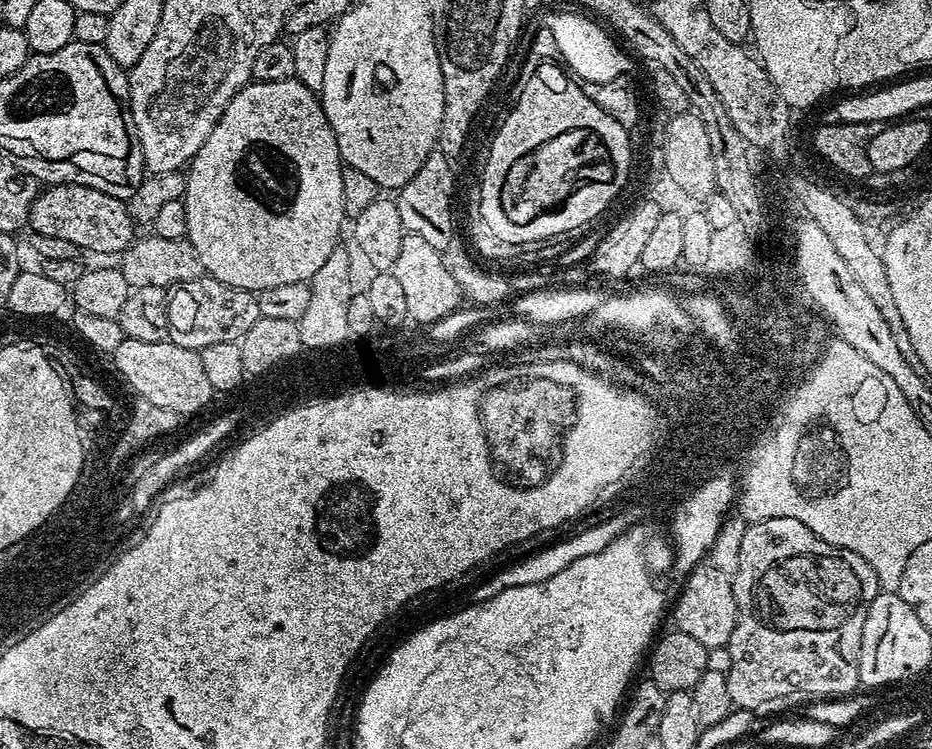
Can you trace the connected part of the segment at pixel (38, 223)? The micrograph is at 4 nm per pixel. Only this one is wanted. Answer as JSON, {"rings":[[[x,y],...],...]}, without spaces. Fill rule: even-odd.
{"rings":[[[53,184],[41,190],[30,206],[27,227],[38,234],[74,242],[78,250],[105,252],[113,257],[123,254],[138,236],[137,225],[125,201],[81,184]]]}

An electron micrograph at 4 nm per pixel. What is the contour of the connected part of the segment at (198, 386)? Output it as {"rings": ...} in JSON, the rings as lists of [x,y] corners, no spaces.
{"rings":[[[125,339],[114,354],[120,376],[133,388],[136,396],[149,399],[188,418],[191,412],[204,408],[214,399],[210,378],[202,370],[199,351],[183,348],[171,342],[138,342]]]}

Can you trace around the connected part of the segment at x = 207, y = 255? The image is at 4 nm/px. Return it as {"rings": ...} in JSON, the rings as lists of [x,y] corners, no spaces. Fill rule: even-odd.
{"rings":[[[293,78],[282,82],[250,82],[234,98],[230,98],[230,106],[218,118],[214,130],[210,130],[210,138],[202,142],[198,154],[186,168],[186,181],[182,197],[188,233],[186,239],[198,250],[198,258],[202,258],[202,266],[207,275],[213,276],[218,282],[226,282],[235,288],[245,288],[247,292],[259,293],[270,286],[286,286],[286,282],[311,281],[326,258],[341,243],[340,231],[344,228],[346,217],[342,206],[342,174],[346,171],[340,158],[338,142],[334,130],[324,113],[317,93],[307,88],[302,82]]]}

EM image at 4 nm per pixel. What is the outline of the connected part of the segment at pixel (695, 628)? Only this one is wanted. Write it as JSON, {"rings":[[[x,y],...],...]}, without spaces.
{"rings":[[[701,562],[688,573],[688,581],[676,600],[676,609],[672,616],[676,619],[675,631],[682,634],[690,634],[702,642],[706,649],[723,648],[727,645],[730,634],[734,634],[736,626],[736,603],[734,602],[734,590],[732,589],[732,577],[712,564]]]}

